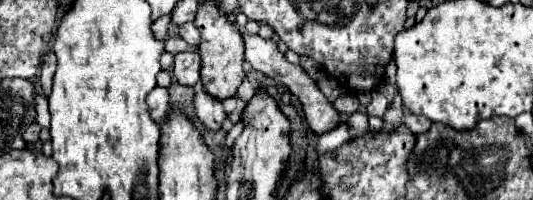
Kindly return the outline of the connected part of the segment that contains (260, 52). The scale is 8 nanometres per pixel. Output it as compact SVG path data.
M242 27L240 31L242 31L244 43L246 43L246 63L248 63L248 67L252 67L252 69L264 73L266 77L272 77L272 79L274 79L276 83L280 83L280 85L286 85L286 87L302 101L304 113L306 113L306 121L308 121L308 125L310 125L312 131L316 131L316 133L320 135L320 133L324 133L324 131L334 129L334 127L340 123L336 109L334 109L334 107L326 101L326 97L320 93L320 89L316 87L316 81L312 81L300 65L288 63L286 57L284 57L284 53L278 51L278 47L276 47L276 43L274 43L272 39L266 41L266 39L262 39L262 37L258 37L258 35L248 35L244 27Z

